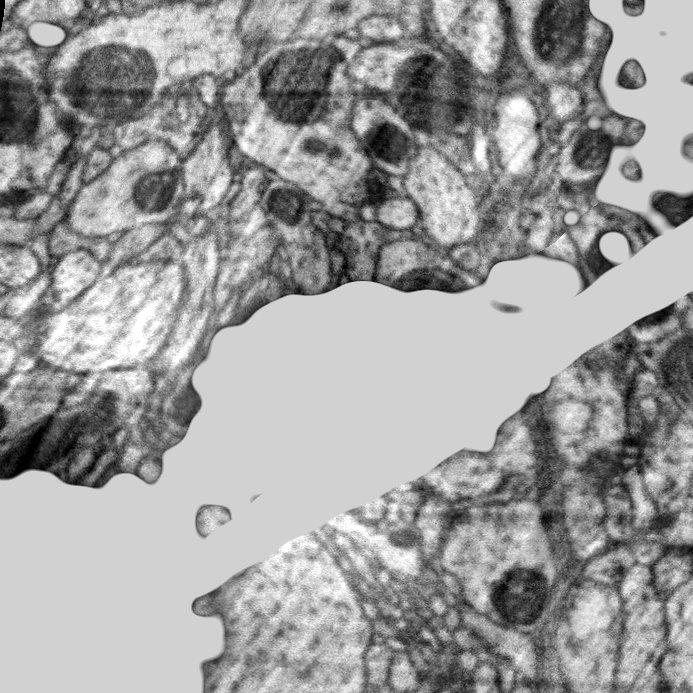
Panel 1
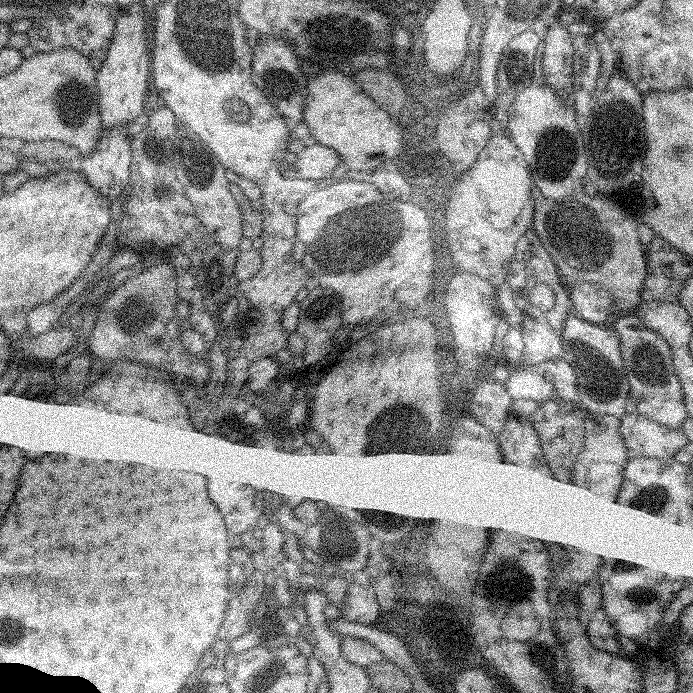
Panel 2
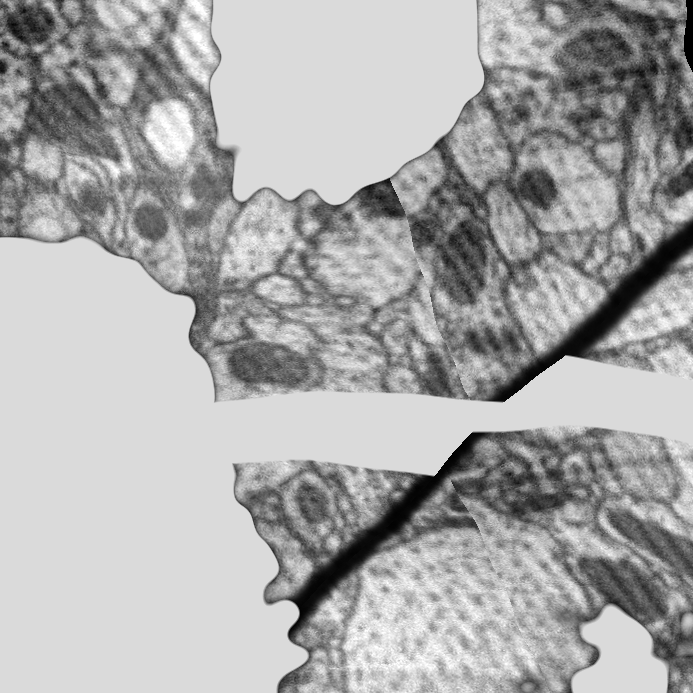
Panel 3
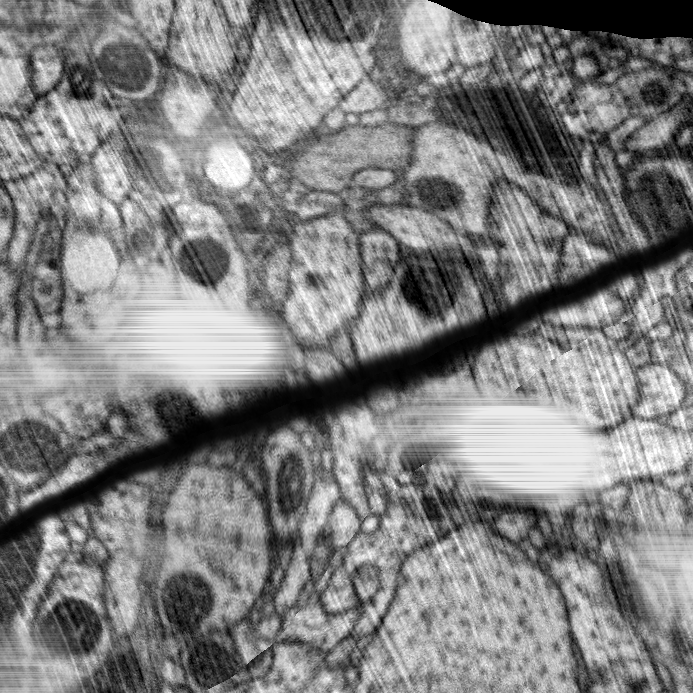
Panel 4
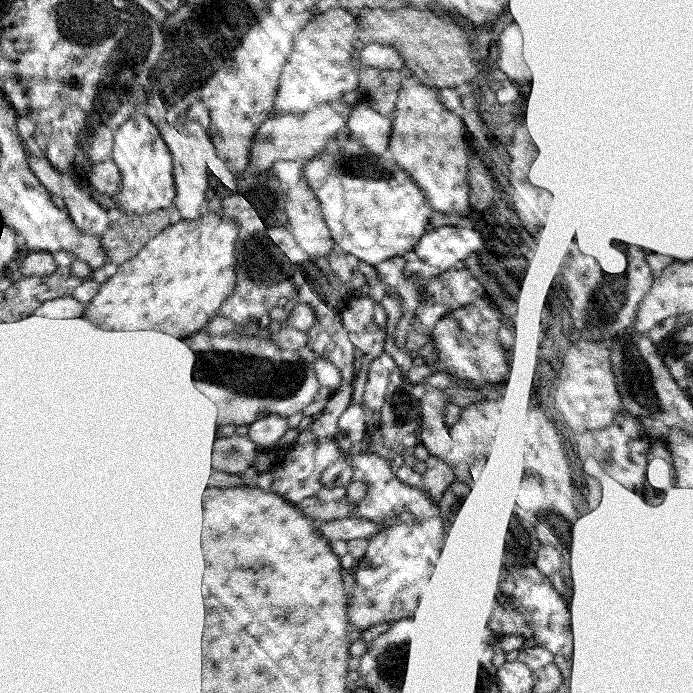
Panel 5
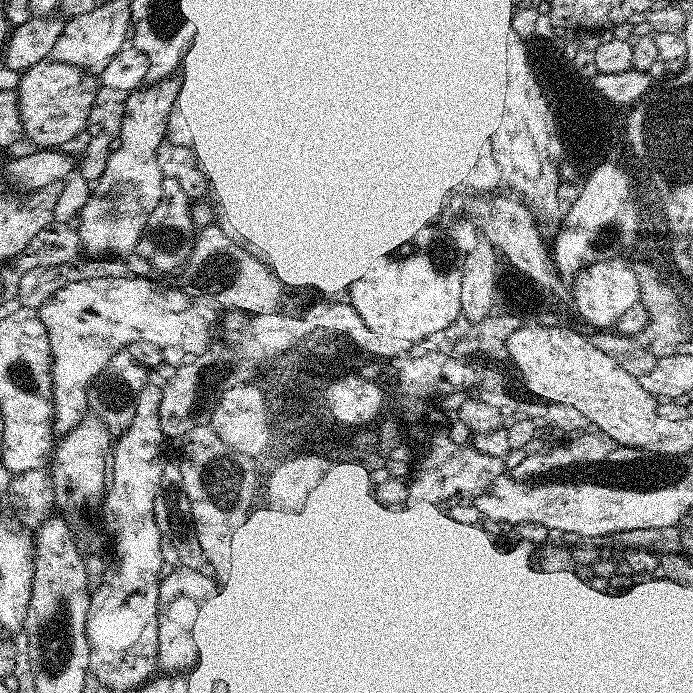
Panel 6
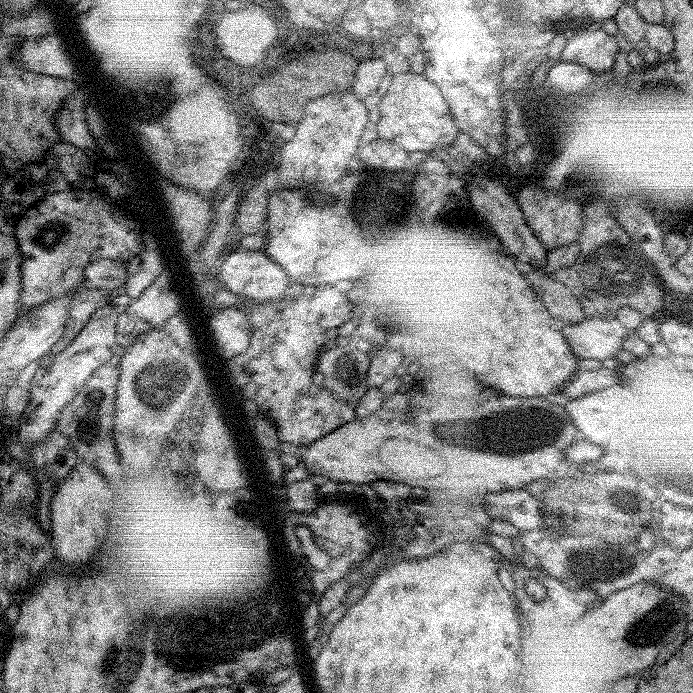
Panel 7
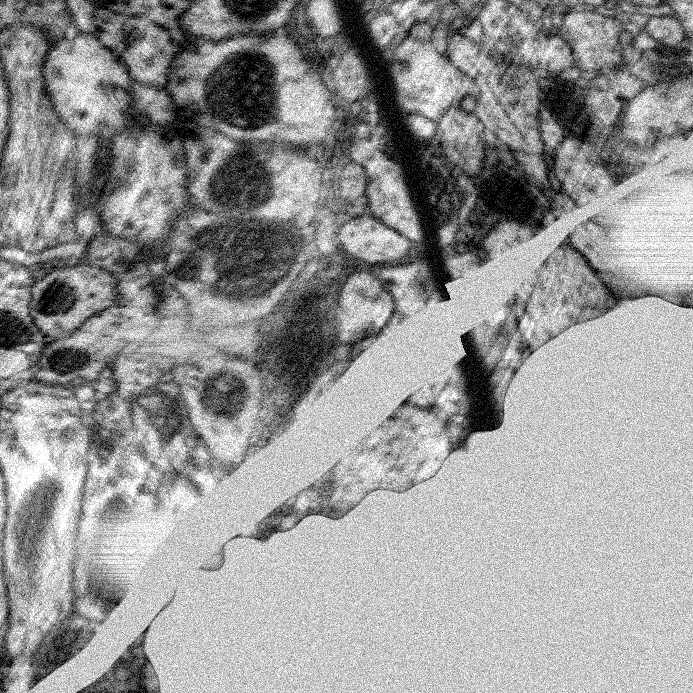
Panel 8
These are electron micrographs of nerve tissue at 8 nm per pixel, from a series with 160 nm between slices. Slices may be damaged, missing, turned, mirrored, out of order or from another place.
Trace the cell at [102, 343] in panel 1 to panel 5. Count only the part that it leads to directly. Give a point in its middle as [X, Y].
[175, 282]

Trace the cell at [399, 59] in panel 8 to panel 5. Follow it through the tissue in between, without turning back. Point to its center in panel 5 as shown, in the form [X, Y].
[316, 72]

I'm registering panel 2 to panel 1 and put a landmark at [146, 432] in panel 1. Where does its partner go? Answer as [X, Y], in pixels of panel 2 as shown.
[40, 393]

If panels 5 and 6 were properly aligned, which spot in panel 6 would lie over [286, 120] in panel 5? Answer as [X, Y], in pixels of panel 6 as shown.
[493, 197]

